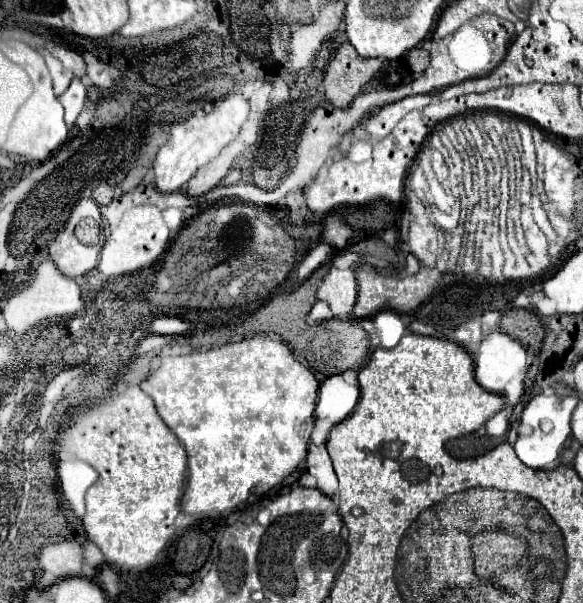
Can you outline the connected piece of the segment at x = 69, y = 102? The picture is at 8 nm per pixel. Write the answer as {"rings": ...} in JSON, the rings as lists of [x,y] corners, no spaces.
{"rings":[[[74,78],[68,86],[68,90],[64,94],[58,96],[58,100],[62,102],[64,110],[66,110],[66,126],[72,128],[78,114],[82,112],[84,108],[84,102],[86,102],[86,86],[82,84],[80,78]]]}

